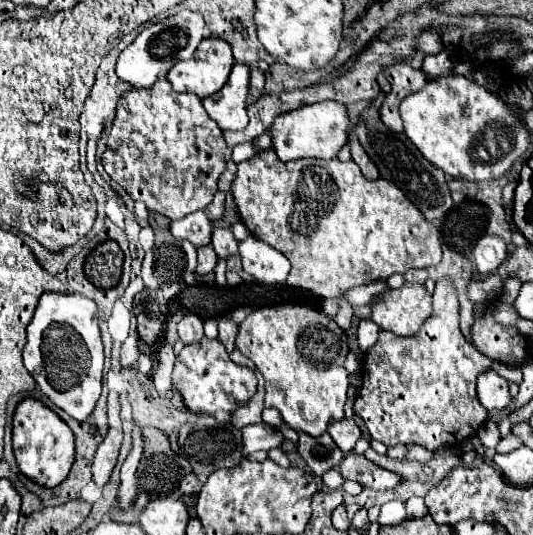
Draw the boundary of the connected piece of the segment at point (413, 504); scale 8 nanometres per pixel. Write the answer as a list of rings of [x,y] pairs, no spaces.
[[[411,497],[411,499],[405,503],[405,507],[407,507],[407,515],[409,515],[411,519],[421,519],[421,517],[427,515],[427,507],[425,507],[425,503],[423,503],[421,497]]]

